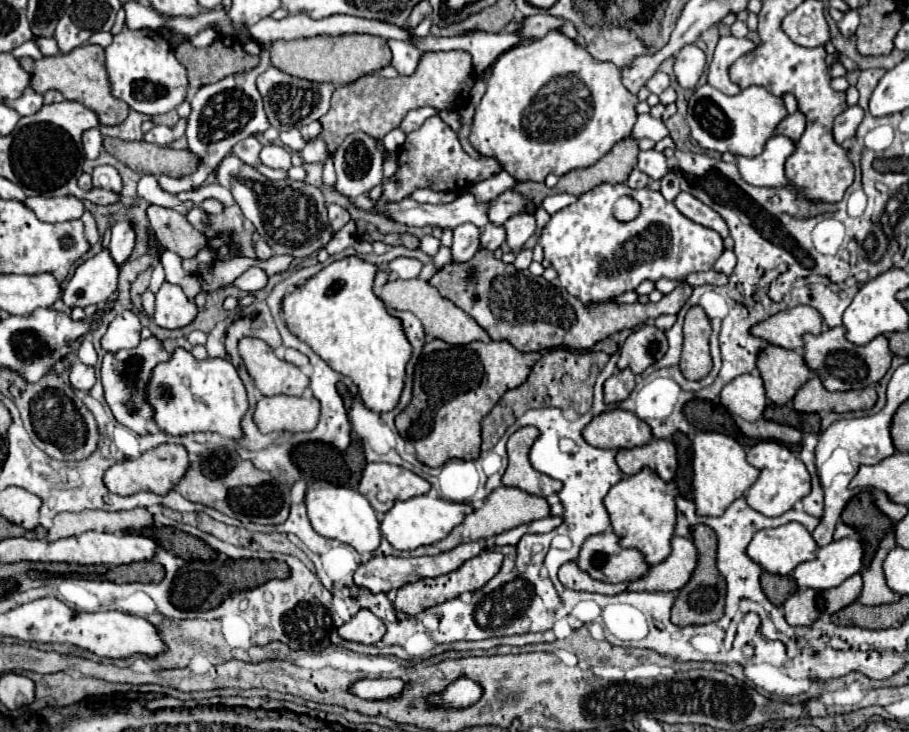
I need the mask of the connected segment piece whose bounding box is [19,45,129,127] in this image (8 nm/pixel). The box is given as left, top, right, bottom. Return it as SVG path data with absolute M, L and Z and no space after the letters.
M81 45L67 55L55 55L45 59L19 59L19 65L31 75L29 87L37 93L47 93L51 89L59 91L67 101L77 101L91 109L101 125L119 125L125 121L129 107L111 95L109 81L105 75L105 51L99 45Z

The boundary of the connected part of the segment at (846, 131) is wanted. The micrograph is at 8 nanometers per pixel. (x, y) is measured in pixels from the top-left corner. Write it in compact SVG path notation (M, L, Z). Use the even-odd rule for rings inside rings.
M859 105L847 107L835 119L835 125L833 125L833 137L835 137L835 141L843 143L847 137L853 137L861 121L863 121L863 109Z

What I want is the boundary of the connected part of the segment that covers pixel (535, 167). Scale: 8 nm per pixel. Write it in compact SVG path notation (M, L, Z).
M551 31L541 39L511 47L493 63L487 91L475 109L469 141L481 155L499 159L511 177L519 181L545 181L549 173L561 177L573 169L595 165L615 143L629 137L637 119L637 103L639 99L623 87L619 67L597 63L583 47Z

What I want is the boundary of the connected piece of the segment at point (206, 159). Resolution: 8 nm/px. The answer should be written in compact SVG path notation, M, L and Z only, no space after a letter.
M269 49L261 51L261 63L251 71L239 73L239 75L229 75L217 83L211 85L203 85L193 101L191 101L191 115L187 119L187 141L189 141L189 149L191 153L195 153L199 157L199 165L197 171L179 179L157 179L159 187L167 193L181 193L181 191L193 191L197 189L221 163L223 157L227 157L231 153L231 147L237 141L243 141L251 135L263 133L267 131L271 125L267 121L267 115L263 111L263 101L261 95L255 87L255 79L257 75L265 72L269 67Z

